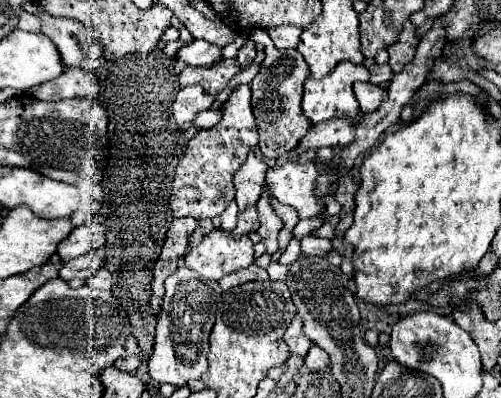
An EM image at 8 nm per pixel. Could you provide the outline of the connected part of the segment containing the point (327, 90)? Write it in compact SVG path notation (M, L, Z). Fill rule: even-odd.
M340 61L332 73L328 73L326 77L322 79L312 79L308 77L306 83L304 83L304 99L302 99L302 111L304 115L312 121L312 123L320 123L320 121L326 121L326 119L332 119L336 115L356 115L358 111L358 103L356 103L356 97L354 97L354 91L352 91L352 85L354 81L368 81L370 73L364 65L356 65L352 61Z

